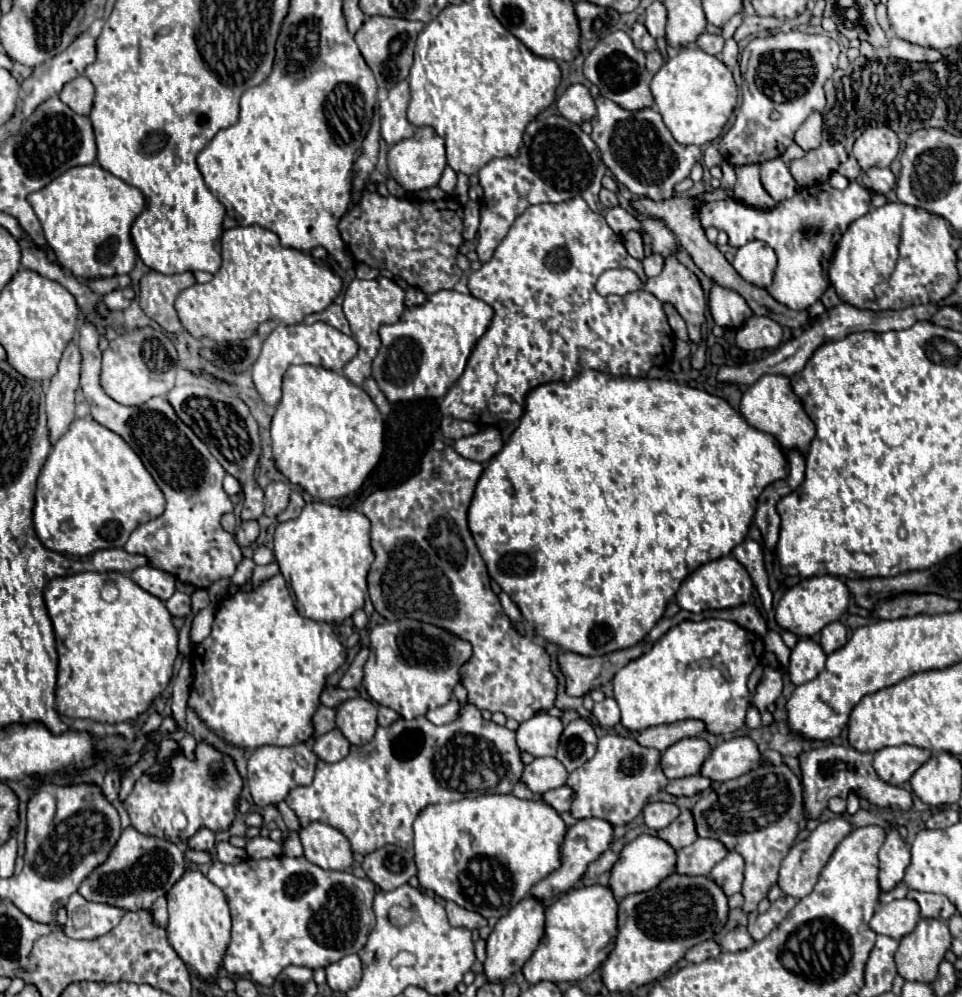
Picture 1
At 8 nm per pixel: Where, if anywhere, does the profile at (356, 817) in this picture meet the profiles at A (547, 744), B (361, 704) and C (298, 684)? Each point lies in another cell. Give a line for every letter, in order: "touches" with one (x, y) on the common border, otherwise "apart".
A: touches (516, 742)
B: touches (366, 742)
C: apart

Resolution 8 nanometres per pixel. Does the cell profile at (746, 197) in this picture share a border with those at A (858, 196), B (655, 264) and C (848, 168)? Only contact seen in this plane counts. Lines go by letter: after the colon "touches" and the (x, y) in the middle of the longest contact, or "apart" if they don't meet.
A: touches (753, 206)
B: apart
C: apart

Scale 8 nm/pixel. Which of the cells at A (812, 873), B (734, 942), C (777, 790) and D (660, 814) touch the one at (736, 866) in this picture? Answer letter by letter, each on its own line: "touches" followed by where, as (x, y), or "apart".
A: apart
B: apart
C: touches (743, 866)
D: apart

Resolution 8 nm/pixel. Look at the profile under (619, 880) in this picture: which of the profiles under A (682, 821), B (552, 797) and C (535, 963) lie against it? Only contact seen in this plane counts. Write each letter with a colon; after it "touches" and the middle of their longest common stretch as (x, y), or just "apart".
A: touches (666, 842)
B: apart
C: touches (612, 893)

